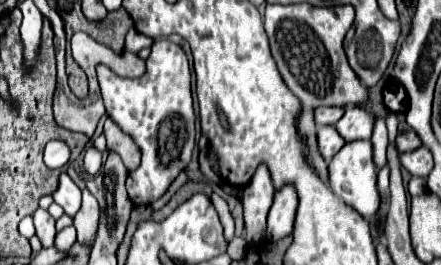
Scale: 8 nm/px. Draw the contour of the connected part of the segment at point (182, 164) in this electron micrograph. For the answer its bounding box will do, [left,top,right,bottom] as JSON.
[98,38,196,206]

